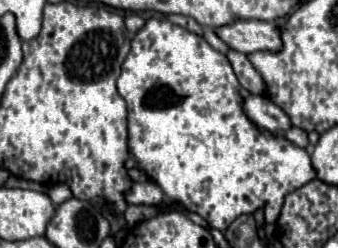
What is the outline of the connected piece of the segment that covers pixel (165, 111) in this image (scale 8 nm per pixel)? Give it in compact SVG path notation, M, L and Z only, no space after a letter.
M158 18L146 20L146 24L132 38L132 50L126 56L126 60L122 64L122 74L118 78L118 92L120 92L120 96L128 104L128 150L134 156L138 168L144 170L148 174L148 178L152 182L156 182L170 200L176 200L176 202L184 204L190 212L200 214L210 224L210 228L216 228L216 230L224 232L238 216L242 216L242 214L254 214L258 208L264 208L266 204L272 204L272 208L278 212L282 208L282 204L284 204L286 194L290 194L292 190L296 190L296 188L300 188L300 186L304 186L304 184L308 184L310 180L316 178L316 172L312 168L308 150L292 144L284 136L276 136L276 134L272 134L272 132L256 126L246 116L246 112L242 108L240 84L236 80L236 74L234 74L234 70L232 70L226 54L214 50L202 36L198 36L198 34L194 34L194 32L182 28L182 26L176 26L176 24L168 22L168 20L158 20Z

